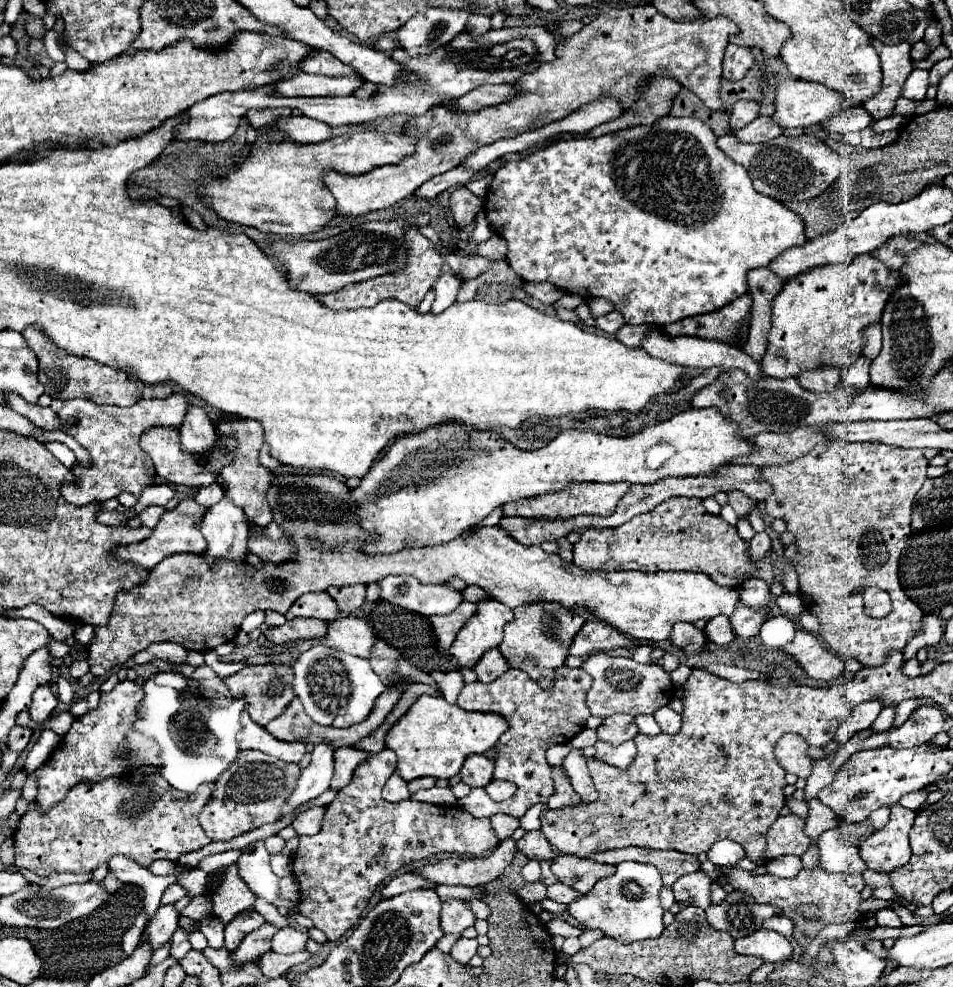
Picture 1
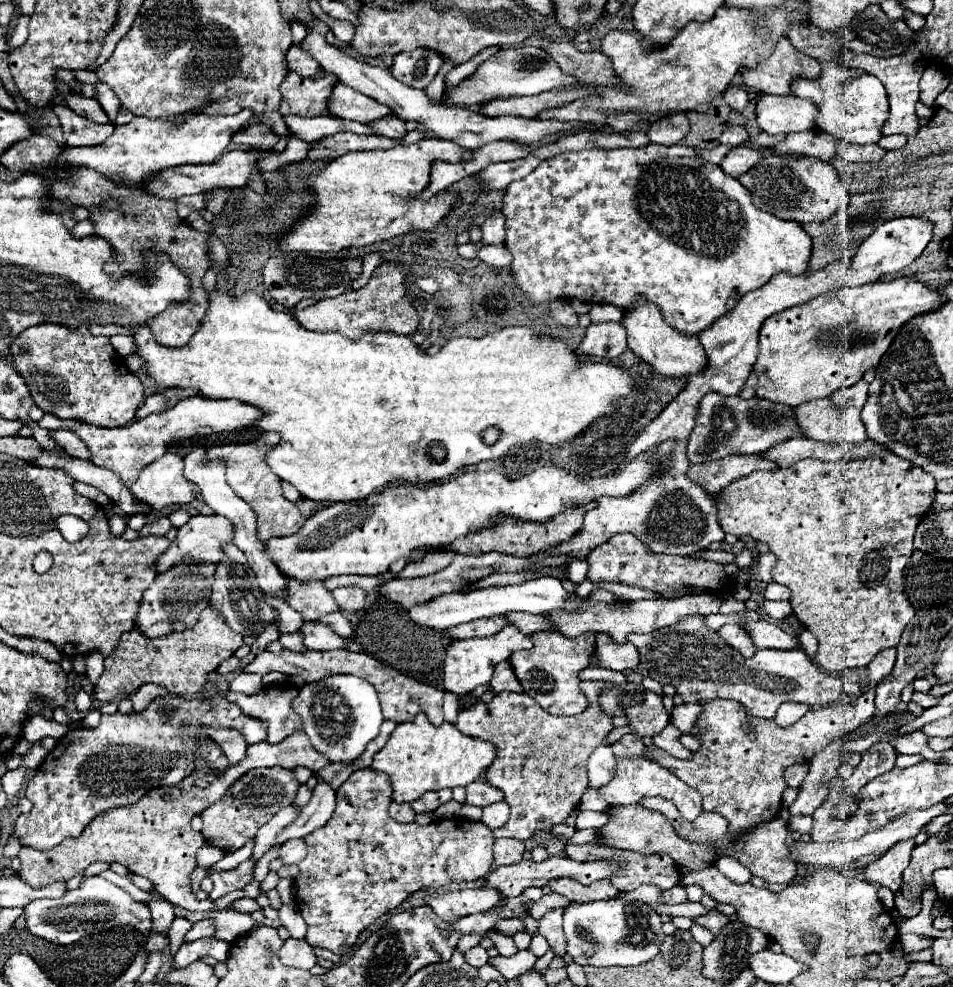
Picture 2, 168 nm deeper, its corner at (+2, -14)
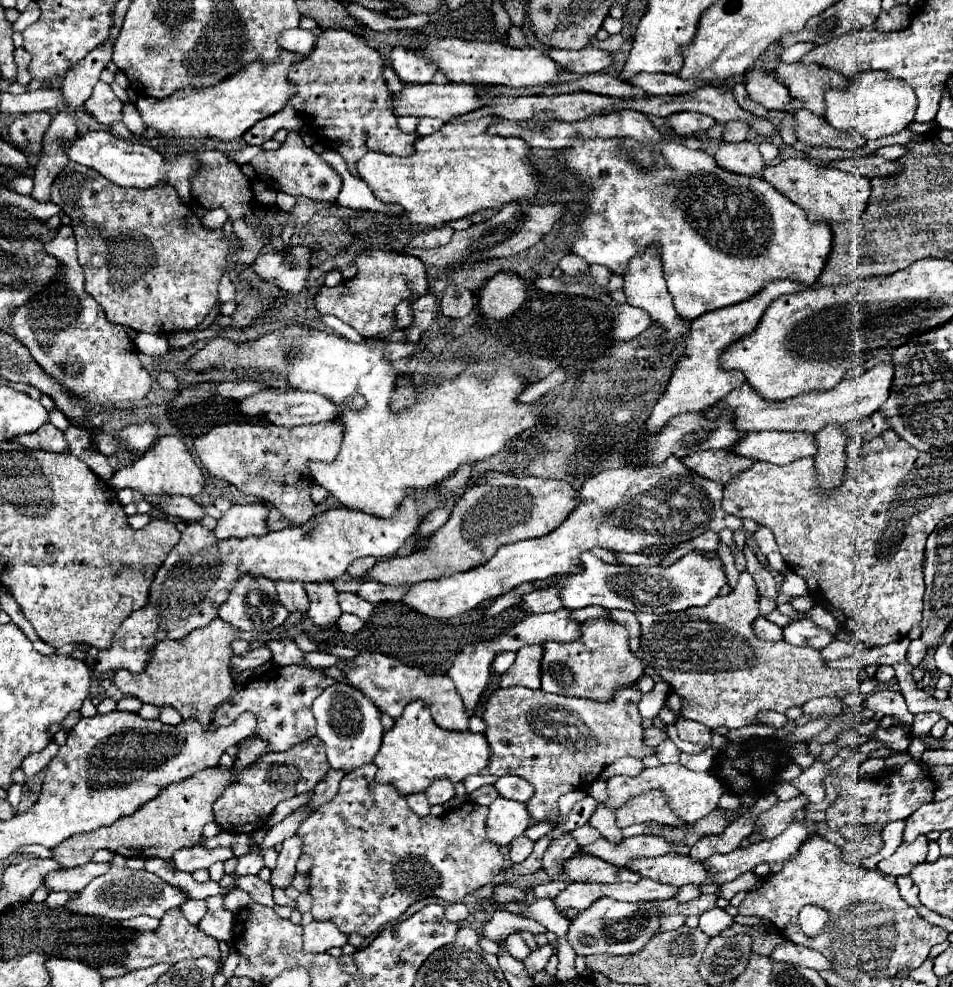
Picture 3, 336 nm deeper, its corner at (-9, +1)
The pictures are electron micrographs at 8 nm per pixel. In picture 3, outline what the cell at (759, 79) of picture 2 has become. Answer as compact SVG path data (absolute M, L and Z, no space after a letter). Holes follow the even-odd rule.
M777 62L775 74L787 86L793 100L801 100L805 110L821 118L825 116L825 100L823 100L825 90L849 88L849 82L843 76L839 76L837 72L831 72L829 68L817 68L817 64L803 66L801 62L795 62L795 64Z

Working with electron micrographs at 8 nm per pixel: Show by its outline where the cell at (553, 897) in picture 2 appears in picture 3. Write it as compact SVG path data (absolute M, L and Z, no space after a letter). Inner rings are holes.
M549 880L549 882L537 884L533 888L533 892L537 898L551 898L553 900L565 886L567 886L567 882L563 882L563 880Z

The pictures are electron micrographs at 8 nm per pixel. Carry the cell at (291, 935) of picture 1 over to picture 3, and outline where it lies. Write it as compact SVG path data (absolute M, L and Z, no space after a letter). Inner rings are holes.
M313 920L303 928L303 950L305 952L327 952L331 946L345 946L347 934L343 934L333 922Z

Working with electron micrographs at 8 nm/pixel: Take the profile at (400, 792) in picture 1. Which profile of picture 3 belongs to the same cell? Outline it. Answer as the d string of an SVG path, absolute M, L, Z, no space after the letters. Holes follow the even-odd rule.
M411 794L411 796L405 796L405 798L407 798L407 802L409 802L409 808L411 808L415 814L419 814L419 816L427 816L427 814L429 814L431 806L429 806L425 794Z

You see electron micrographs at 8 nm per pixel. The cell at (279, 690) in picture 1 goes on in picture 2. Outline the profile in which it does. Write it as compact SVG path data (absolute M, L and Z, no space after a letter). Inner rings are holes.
M206 693L198 699L184 699L184 697L164 697L158 701L152 701L144 711L132 711L132 713L112 713L102 715L100 725L94 729L70 729L66 737L62 737L52 753L44 759L44 763L36 769L36 775L28 781L26 797L32 801L32 811L24 813L16 819L14 833L22 839L24 845L36 847L40 851L52 849L64 841L64 837L76 837L80 831L96 817L100 811L136 803L144 793L148 793L154 787L160 785L178 785L184 777L188 777L194 771L194 751L192 743L196 737L196 727L200 725L214 725L214 727L236 727L248 745L266 741L266 729L268 723L256 717L248 717L240 711L240 707L232 701L228 701L226 693ZM164 703L170 703L174 713L164 711ZM182 725L188 729L182 731ZM176 755L176 757L174 757Z

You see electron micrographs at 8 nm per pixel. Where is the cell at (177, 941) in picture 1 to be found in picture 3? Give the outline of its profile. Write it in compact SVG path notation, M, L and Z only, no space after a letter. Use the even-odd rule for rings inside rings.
M239 888L231 890L225 896L225 908L231 910L231 912L239 912L239 908L245 908L249 902L251 902L251 896L245 890L239 890Z

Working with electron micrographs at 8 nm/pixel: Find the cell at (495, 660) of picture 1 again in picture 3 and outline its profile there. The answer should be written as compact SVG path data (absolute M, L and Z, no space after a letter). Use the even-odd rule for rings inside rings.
M527 646L517 652L513 666L501 674L501 686L525 686L539 688L541 686L541 658L543 646Z

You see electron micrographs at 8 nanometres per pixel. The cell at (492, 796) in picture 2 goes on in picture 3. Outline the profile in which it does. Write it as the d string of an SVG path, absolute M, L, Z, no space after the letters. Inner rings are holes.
M503 776L503 778L497 780L495 788L499 790L499 794L503 798L517 800L517 802L529 802L533 792L535 792L535 788L527 780L519 778L519 776Z

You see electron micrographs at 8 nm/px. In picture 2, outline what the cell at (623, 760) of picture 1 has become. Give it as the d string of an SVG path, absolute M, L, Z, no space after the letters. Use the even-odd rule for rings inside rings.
M618 757L612 781L602 785L598 791L606 799L606 803L610 803L610 805L614 805L614 803L622 803L622 805L638 803L644 797L670 799L678 807L680 815L686 821L696 819L700 815L700 811L702 811L702 797L696 793L696 789L686 785L682 779L678 779L674 773L670 773L664 767L660 767L658 763L650 763L648 759L642 759L642 757L624 757L624 759Z

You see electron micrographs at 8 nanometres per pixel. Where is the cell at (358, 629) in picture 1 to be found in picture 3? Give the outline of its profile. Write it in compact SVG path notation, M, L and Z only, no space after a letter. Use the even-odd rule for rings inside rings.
M331 582L307 584L305 592L309 596L309 618L315 624L327 626L327 624L335 622L341 616L339 600L335 596L339 590Z

